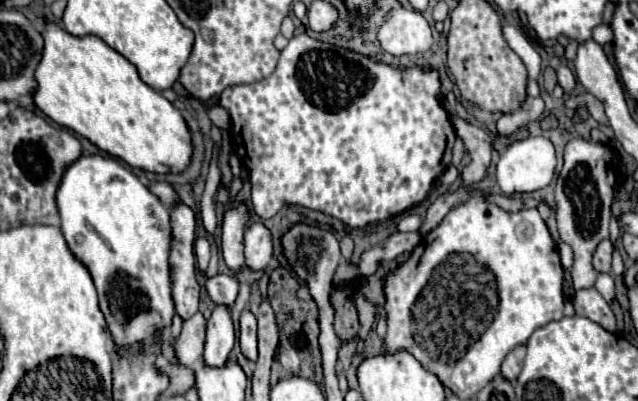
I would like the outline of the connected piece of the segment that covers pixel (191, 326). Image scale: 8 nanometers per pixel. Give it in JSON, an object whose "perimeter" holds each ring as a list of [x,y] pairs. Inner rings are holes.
{"perimeter":[[[197,312],[193,314],[179,334],[179,340],[175,344],[177,358],[183,366],[193,366],[203,356],[203,342],[205,342],[205,330],[207,330],[207,318]]]}

